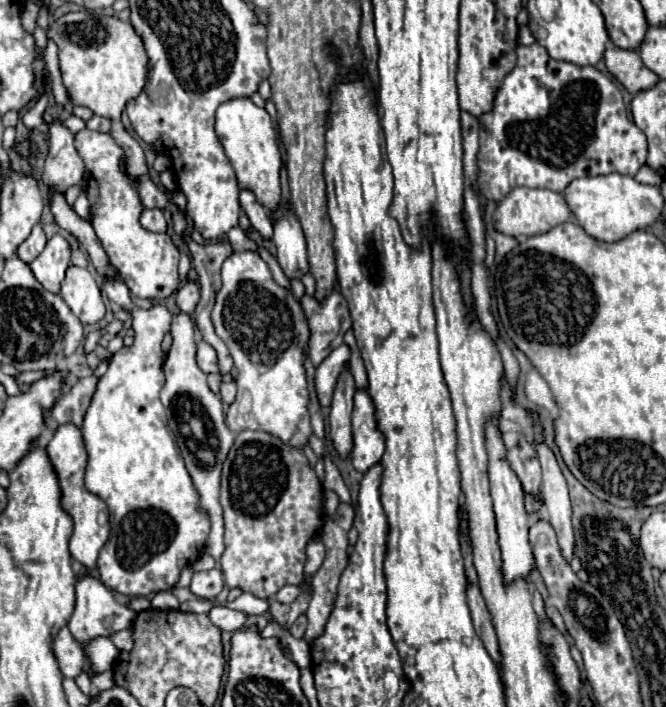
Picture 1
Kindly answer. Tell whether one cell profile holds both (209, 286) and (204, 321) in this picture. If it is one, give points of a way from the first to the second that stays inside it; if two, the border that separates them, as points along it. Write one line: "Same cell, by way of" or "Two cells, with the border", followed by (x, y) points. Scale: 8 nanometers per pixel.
Same cell, by way of (204, 304)

